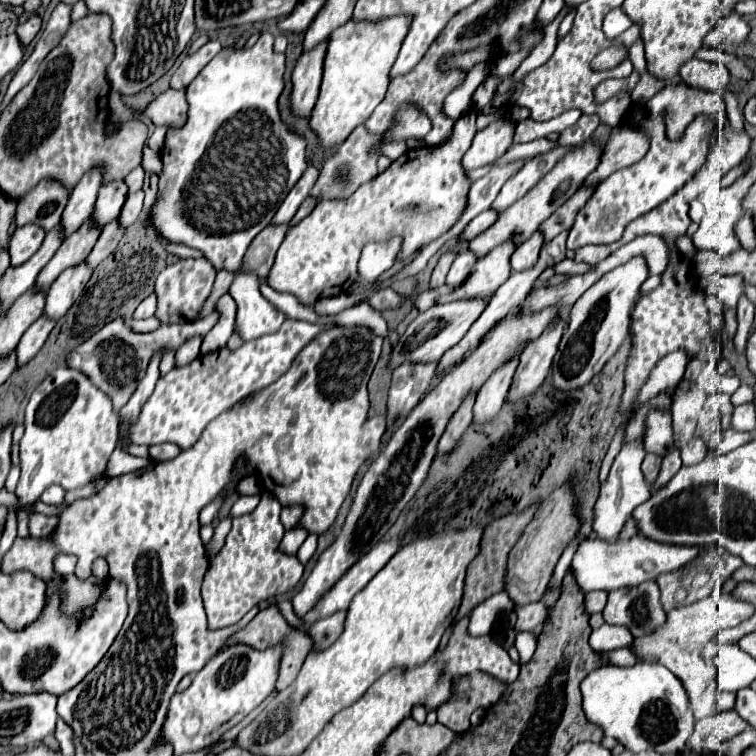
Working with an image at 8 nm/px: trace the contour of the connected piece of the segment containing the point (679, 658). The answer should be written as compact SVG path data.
M731 595L707 597L707 599L695 601L691 605L677 607L677 609L669 611L665 625L661 625L661 629L655 629L653 633L649 633L649 637L635 637L633 639L631 653L635 657L641 657L641 659L647 659L647 657L657 659L675 677L679 677L683 681L683 687L687 689L693 717L701 719L701 717L715 713L713 701L715 701L715 679L717 676L717 670L703 661L701 651L703 651L705 643L709 643L717 635L717 631L721 631L725 627L739 625L741 621L751 617L751 613L753 613L753 607L749 603L733 599Z

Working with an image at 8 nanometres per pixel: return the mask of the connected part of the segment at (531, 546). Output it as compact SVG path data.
M563 485L561 489L553 491L537 509L533 521L525 527L521 533L517 545L509 553L507 561L507 575L505 575L505 591L509 593L515 607L529 605L541 601L545 595L547 583L553 575L553 569L563 553L563 549L575 539L575 533L579 531L579 519L575 517L571 487Z

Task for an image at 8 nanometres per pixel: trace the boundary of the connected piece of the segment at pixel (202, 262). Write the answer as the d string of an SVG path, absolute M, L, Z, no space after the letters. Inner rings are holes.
M181 259L165 267L155 281L155 293L159 297L155 315L159 317L161 325L171 325L171 323L183 325L185 321L197 321L205 301L211 295L215 275L217 271L213 269L213 265L209 265L207 259Z

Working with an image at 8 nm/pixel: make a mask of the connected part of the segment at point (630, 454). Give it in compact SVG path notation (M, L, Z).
M625 443L621 447L621 453L615 457L613 465L611 465L611 473L609 477L601 483L601 493L599 499L593 507L593 525L591 531L595 533L595 537L603 539L603 541L617 541L619 533L623 531L629 513L635 509L637 501L647 501L651 497L651 487L643 477L641 471L641 461L645 457L645 451L641 447L641 443Z

